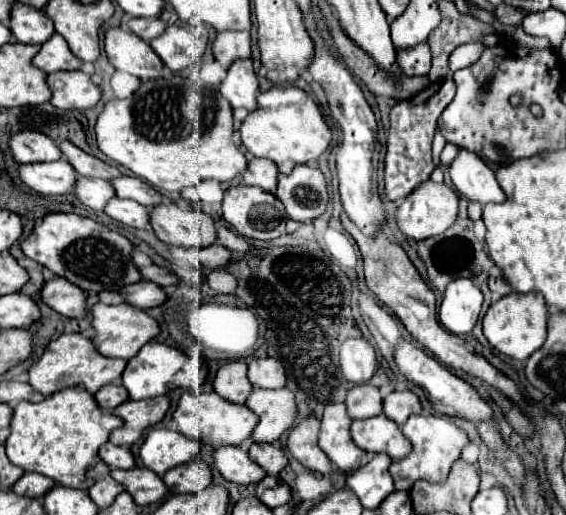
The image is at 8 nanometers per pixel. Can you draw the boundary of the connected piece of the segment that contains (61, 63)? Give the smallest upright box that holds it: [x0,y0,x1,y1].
[33,32,83,74]

